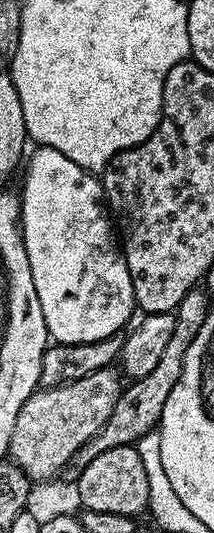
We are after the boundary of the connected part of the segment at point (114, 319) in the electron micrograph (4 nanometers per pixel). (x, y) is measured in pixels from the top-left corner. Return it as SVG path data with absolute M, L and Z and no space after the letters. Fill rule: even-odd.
M37 146L35 150L36 152L33 155L31 152L27 156L26 166L23 168L23 171L25 170L24 191L21 190L19 192L20 229L24 233L26 257L30 257L30 273L34 277L34 289L38 292L38 302L42 305L42 317L46 317L46 329L49 336L56 343L93 343L94 341L102 341L111 335L119 335L129 326L128 318L131 317L132 311L135 312L137 310L137 305L134 297L134 285L130 281L130 269L124 260L123 250L118 246L118 239L114 234L113 220L106 210L106 200L101 180L93 172L84 171L78 165L74 165L74 161L70 161L70 157L58 153L58 149Z

